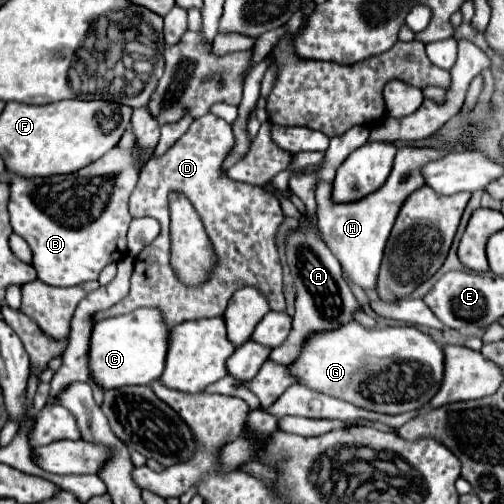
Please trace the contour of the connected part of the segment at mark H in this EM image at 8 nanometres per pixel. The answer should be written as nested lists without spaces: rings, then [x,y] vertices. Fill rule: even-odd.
[[[399,146],[393,170],[387,178],[387,182],[375,190],[375,194],[367,194],[367,198],[361,198],[359,202],[331,202],[331,186],[321,182],[315,190],[317,198],[317,218],[319,228],[323,232],[323,238],[331,252],[337,256],[341,266],[345,268],[347,276],[359,284],[361,288],[375,288],[379,264],[383,258],[383,248],[389,238],[389,232],[395,224],[395,218],[403,206],[403,202],[409,198],[411,192],[425,186],[423,174],[419,170],[433,160],[439,160],[447,154],[451,154],[453,148],[413,148],[413,146]]]

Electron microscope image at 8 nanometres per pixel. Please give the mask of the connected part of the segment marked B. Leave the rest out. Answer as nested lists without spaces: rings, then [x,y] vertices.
[[[113,148],[103,158],[73,174],[11,178],[11,226],[29,244],[33,268],[41,282],[51,286],[77,286],[97,280],[107,264],[125,256],[127,228],[133,220],[127,202],[137,184],[139,156],[141,150],[137,148]]]

